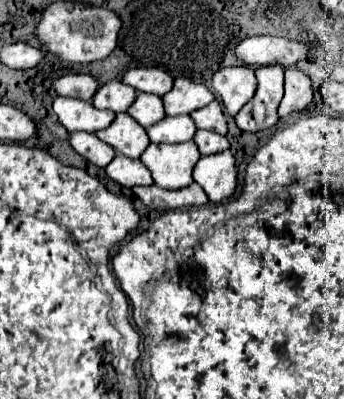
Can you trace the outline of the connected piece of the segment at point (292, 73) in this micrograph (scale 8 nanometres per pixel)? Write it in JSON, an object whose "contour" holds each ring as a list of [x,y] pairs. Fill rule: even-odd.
{"contour":[[[286,68],[286,92],[280,102],[278,114],[286,116],[290,112],[304,110],[310,102],[312,102],[310,78],[296,68]]]}

